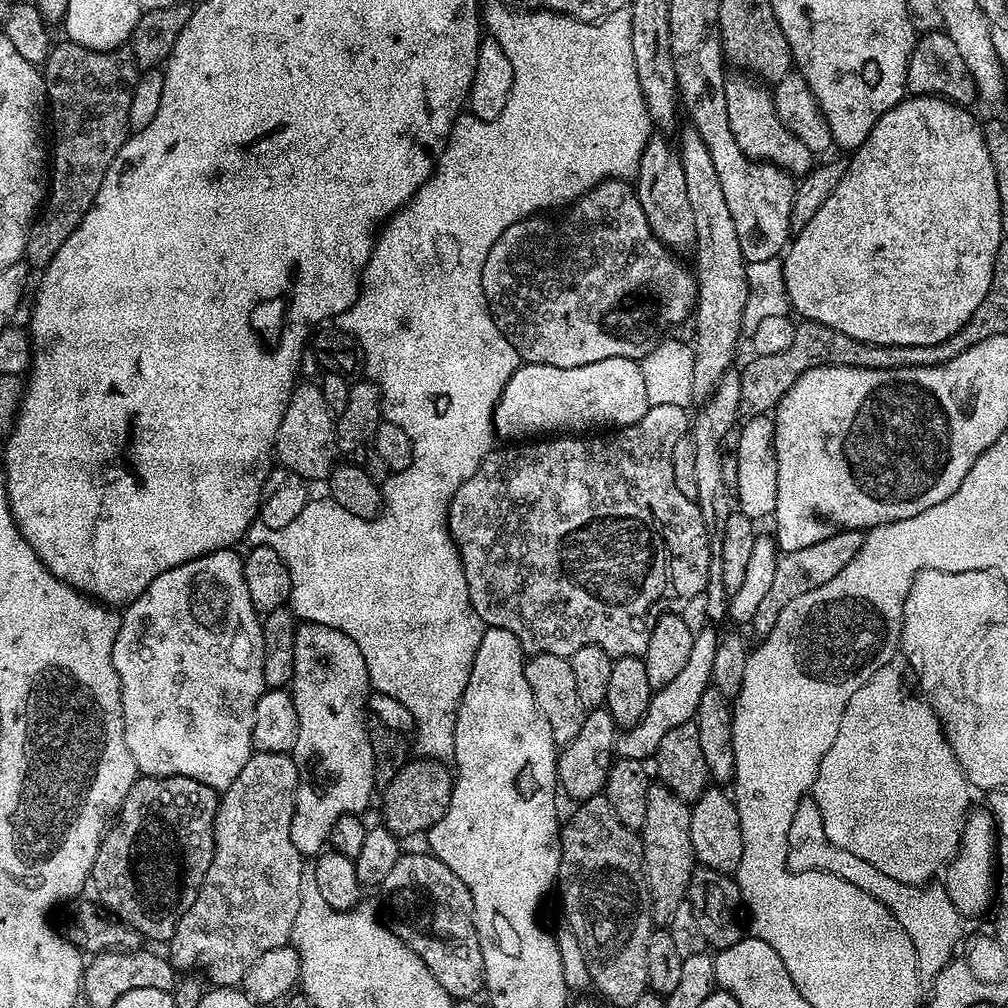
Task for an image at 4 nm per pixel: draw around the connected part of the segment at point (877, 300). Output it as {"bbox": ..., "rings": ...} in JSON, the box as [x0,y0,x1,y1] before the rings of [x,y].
{"bbox":[782,95,1006,346],"rings":[[[909,95],[886,110],[882,118],[878,118],[866,142],[862,142],[862,146],[851,153],[852,161],[847,161],[837,188],[826,198],[825,204],[818,207],[817,214],[807,222],[805,228],[795,233],[794,239],[787,245],[788,253],[782,256],[786,294],[791,311],[797,317],[830,326],[842,334],[850,334],[850,338],[858,338],[858,342],[886,346],[941,344],[943,340],[949,340],[951,336],[958,334],[958,330],[962,330],[966,322],[970,322],[974,310],[982,306],[990,290],[998,246],[1006,234],[1002,230],[994,162],[990,162],[990,150],[984,141],[981,121],[976,121],[968,112],[971,111],[965,105],[955,104],[940,96]]]}

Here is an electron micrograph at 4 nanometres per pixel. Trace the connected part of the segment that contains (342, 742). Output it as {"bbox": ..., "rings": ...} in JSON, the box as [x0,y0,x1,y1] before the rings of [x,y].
{"bbox":[290,623,377,858],"rings":[[[297,623],[294,634],[294,674],[290,691],[294,698],[294,710],[298,710],[298,742],[294,742],[290,755],[296,761],[300,775],[290,838],[294,846],[298,846],[301,856],[315,858],[325,851],[334,822],[338,822],[338,818],[343,816],[364,814],[372,800],[372,792],[377,791],[374,750],[368,737],[370,685],[366,658],[362,658],[358,642],[330,626]]]}

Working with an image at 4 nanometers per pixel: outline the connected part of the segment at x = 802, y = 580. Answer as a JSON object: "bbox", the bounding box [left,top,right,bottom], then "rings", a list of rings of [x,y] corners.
{"bbox":[750,530,865,638],"rings":[[[849,530],[846,532],[836,532],[830,538],[822,542],[814,542],[814,546],[802,546],[802,550],[790,550],[783,553],[778,562],[778,570],[774,570],[774,583],[770,585],[768,593],[762,597],[762,602],[758,605],[758,611],[754,613],[750,628],[757,632],[757,637],[763,638],[770,634],[774,622],[778,622],[778,614],[794,598],[799,598],[801,594],[810,594],[810,590],[818,590],[818,586],[826,586],[830,578],[838,578],[842,570],[862,550],[862,542],[865,533],[860,530]]]}

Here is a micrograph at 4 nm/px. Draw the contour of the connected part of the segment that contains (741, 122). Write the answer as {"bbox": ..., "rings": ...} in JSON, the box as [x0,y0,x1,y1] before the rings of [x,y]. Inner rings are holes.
{"bbox":[724,74,814,174],"rings":[[[748,74],[729,75],[724,81],[726,90],[726,118],[730,122],[730,134],[742,152],[752,160],[761,160],[764,164],[777,164],[789,174],[805,174],[814,167],[814,153],[802,138],[790,134],[778,118],[774,108],[772,93],[759,79]]]}

